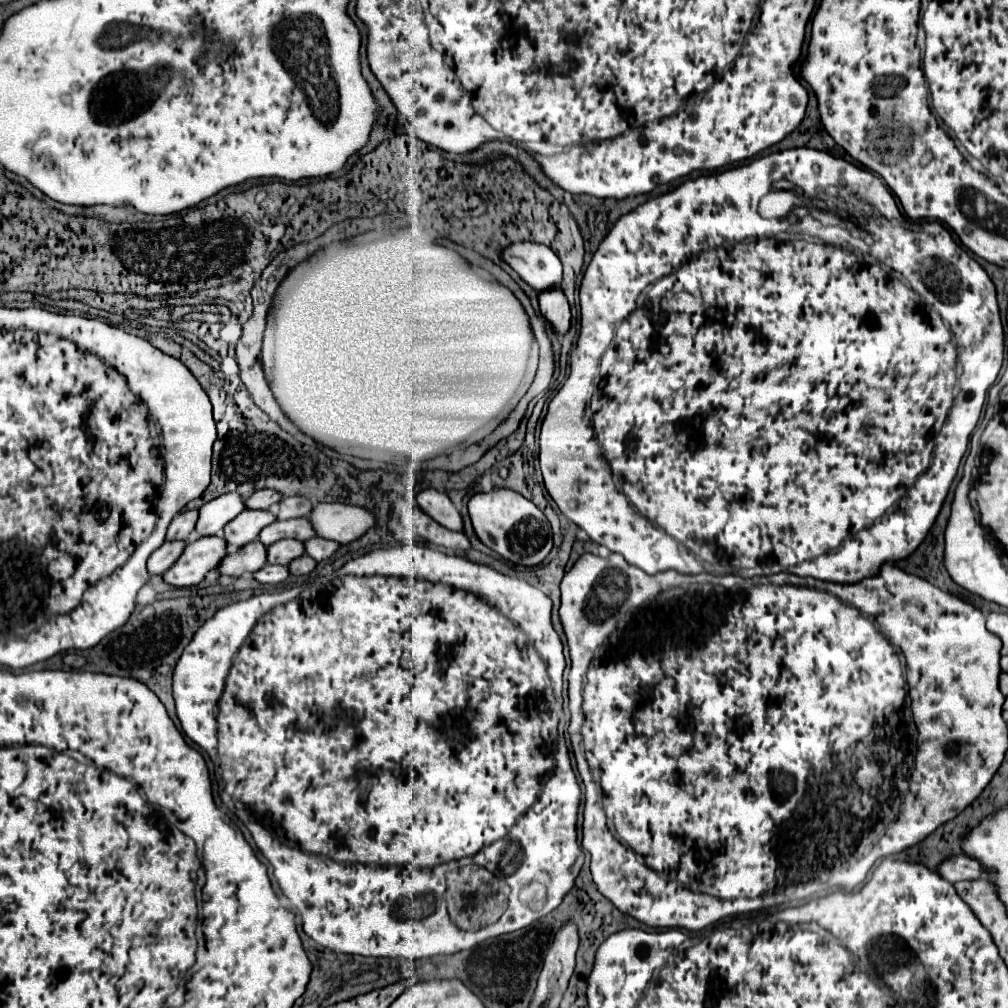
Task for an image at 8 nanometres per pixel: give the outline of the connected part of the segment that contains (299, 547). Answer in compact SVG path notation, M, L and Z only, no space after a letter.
M278 540L268 546L268 564L290 564L294 558L304 554L304 544L300 540Z

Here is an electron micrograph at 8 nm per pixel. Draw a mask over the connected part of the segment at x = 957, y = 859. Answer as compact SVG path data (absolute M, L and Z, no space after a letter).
M958 854L958 856L952 856L952 858L946 858L940 862L938 870L936 870L944 880L948 880L950 884L958 882L958 880L976 880L982 876L982 870L980 870L980 864L964 854Z

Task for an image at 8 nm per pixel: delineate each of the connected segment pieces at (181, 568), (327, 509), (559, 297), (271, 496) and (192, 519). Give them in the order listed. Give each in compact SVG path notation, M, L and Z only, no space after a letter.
M206 536L190 542L176 564L164 572L164 582L174 586L174 588L184 588L184 586L196 586L198 582L204 580L204 574L208 570L214 570L220 560L224 558L226 544L218 536Z
M316 504L306 518L320 538L338 544L348 544L374 526L374 516L370 512L348 504Z
M548 288L538 294L542 316L556 328L562 336L570 328L570 306L560 288Z
M258 490L250 498L246 498L244 504L246 504L246 508L252 508L252 510L270 510L270 506L276 506L280 502L280 498L282 496L278 492Z
M190 510L190 512L180 512L168 526L168 534L166 540L168 542L176 542L176 540L188 540L190 534L194 532L194 524L198 520L198 510Z

